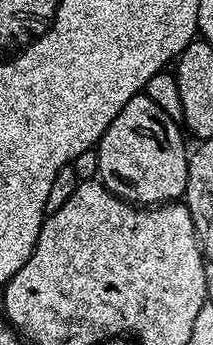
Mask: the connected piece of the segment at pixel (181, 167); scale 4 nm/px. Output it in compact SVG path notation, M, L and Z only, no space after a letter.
M145 92L133 96L133 100L129 100L129 104L121 108L121 112L117 112L113 124L109 124L109 128L105 128L105 132L99 137L98 181L118 198L123 198L136 206L157 206L182 199L187 192L189 157L189 146L183 143L183 138L185 139L185 134L180 123L170 118L153 100L149 100Z

